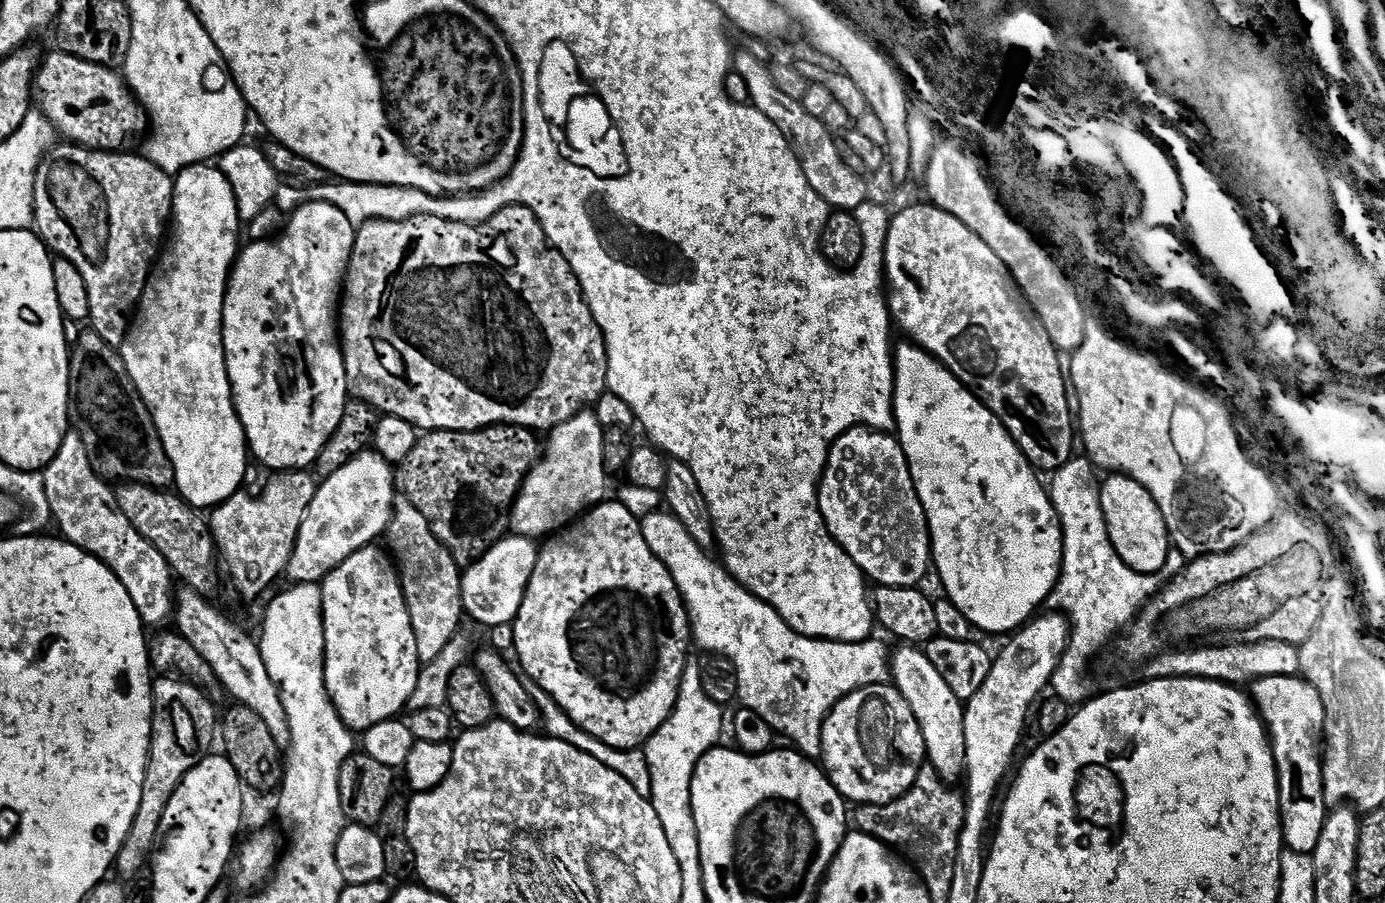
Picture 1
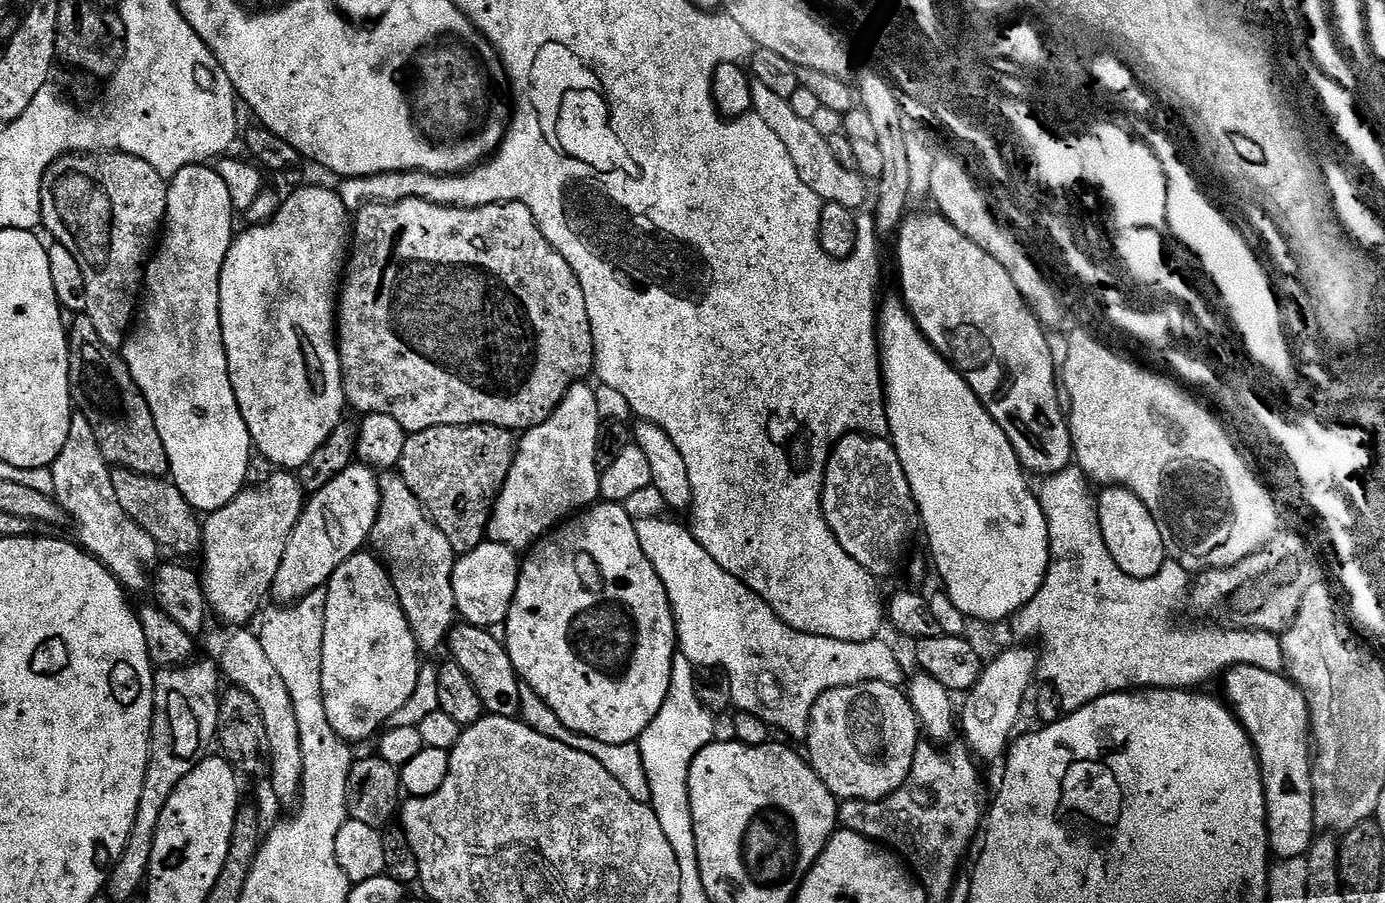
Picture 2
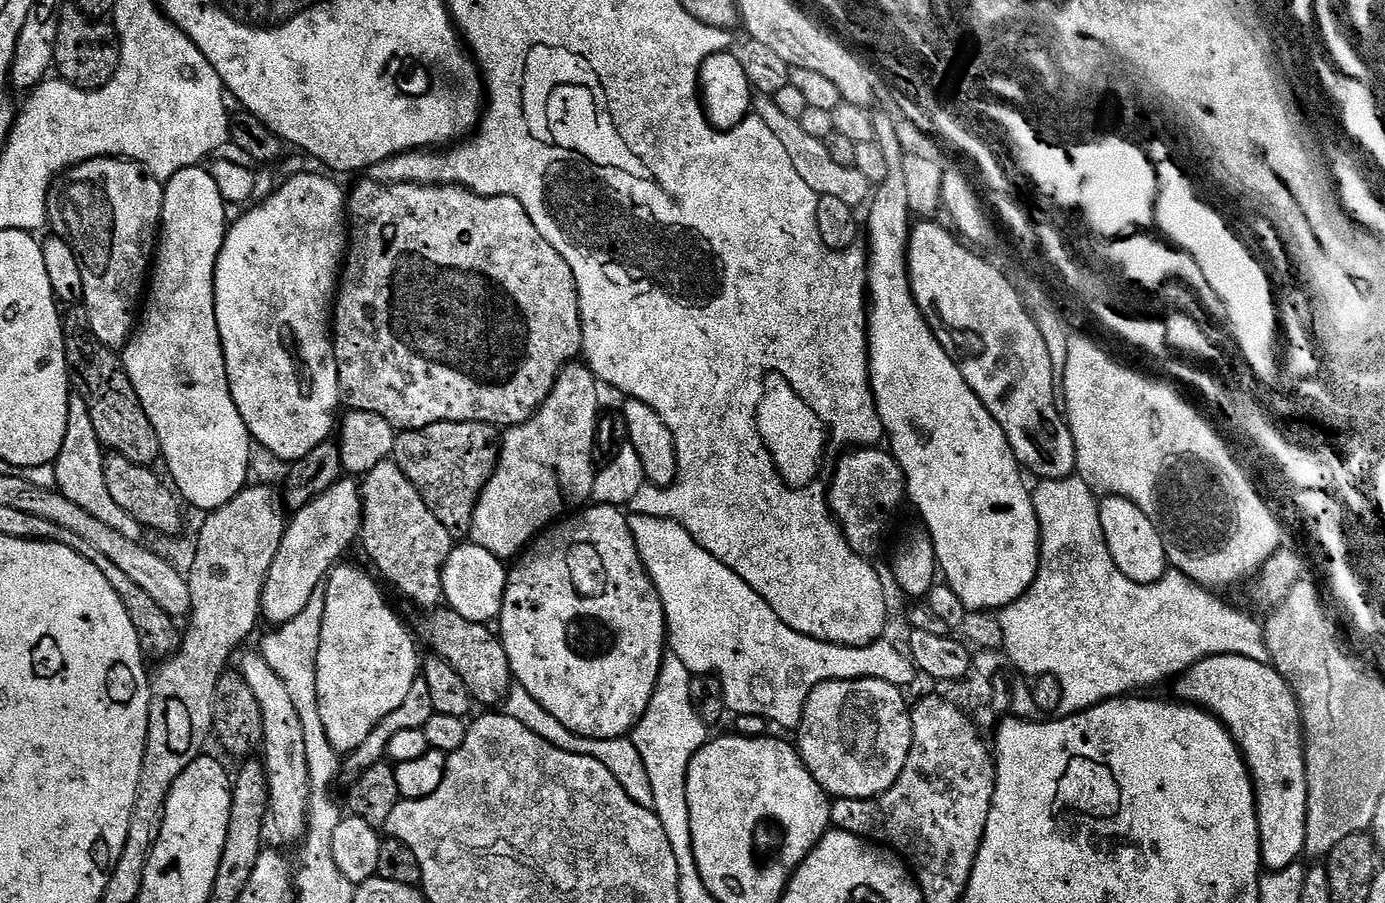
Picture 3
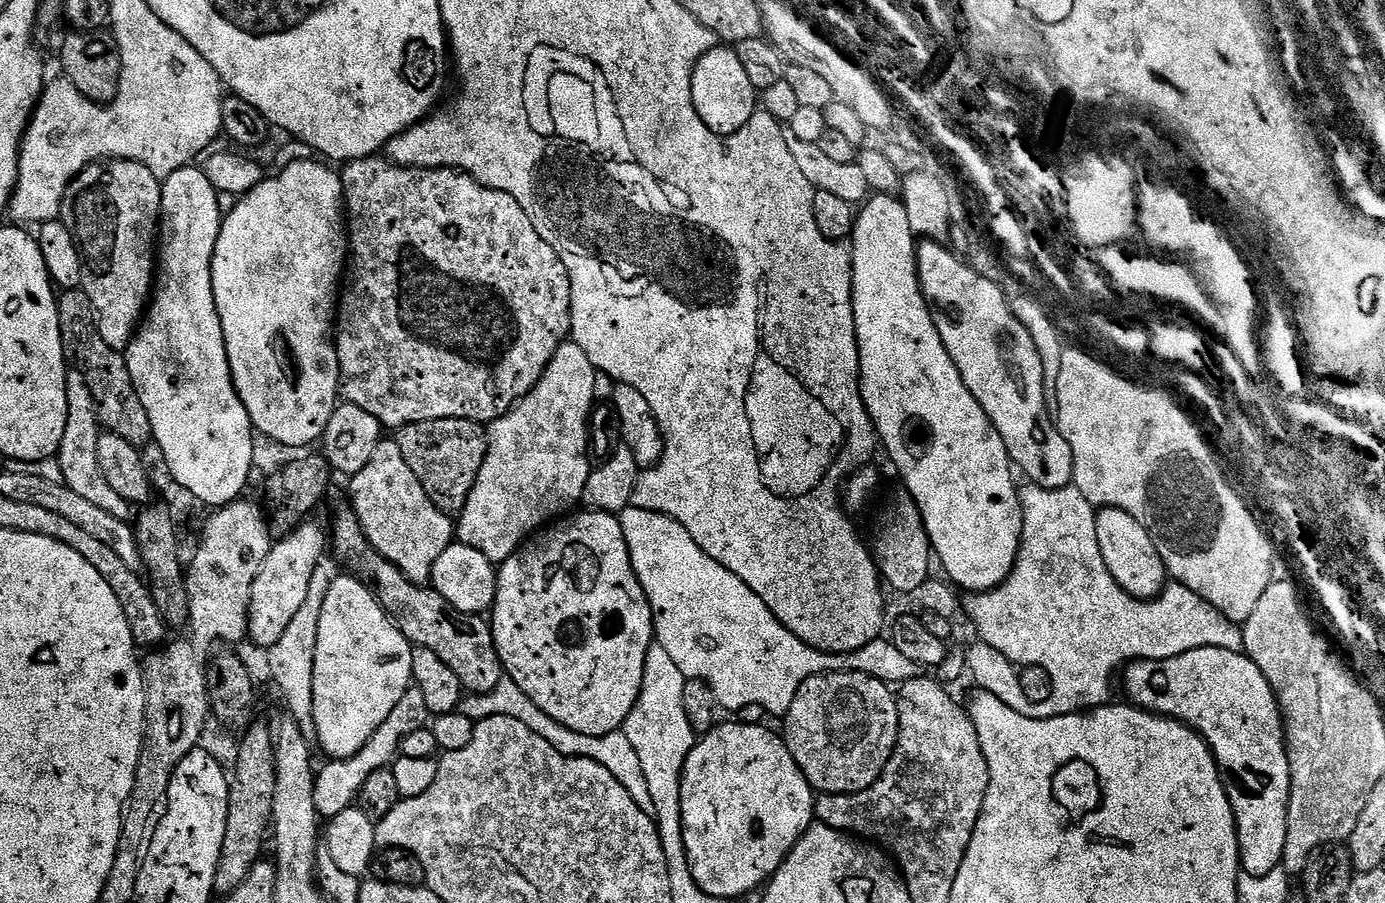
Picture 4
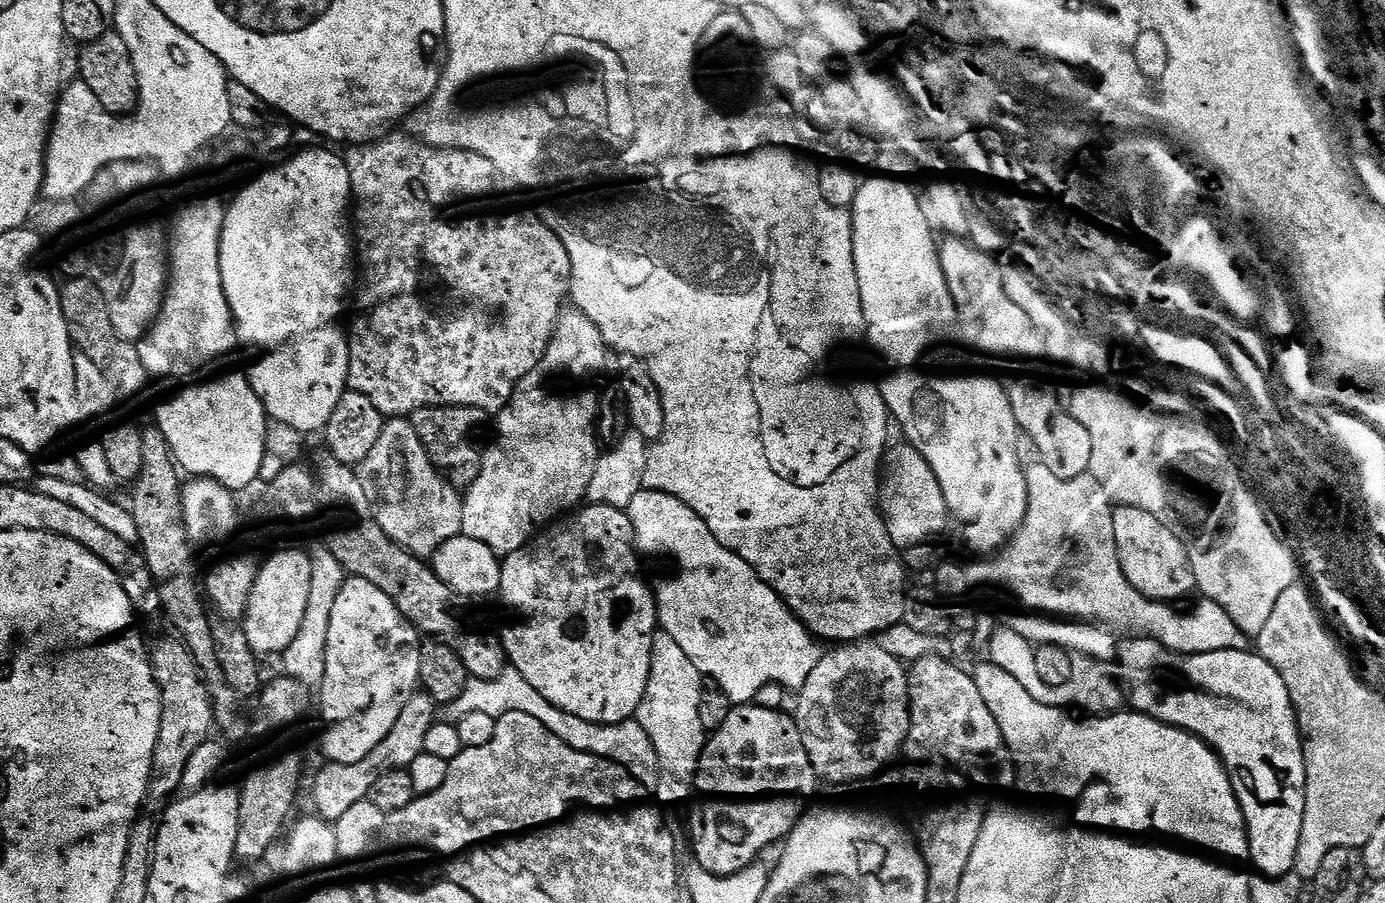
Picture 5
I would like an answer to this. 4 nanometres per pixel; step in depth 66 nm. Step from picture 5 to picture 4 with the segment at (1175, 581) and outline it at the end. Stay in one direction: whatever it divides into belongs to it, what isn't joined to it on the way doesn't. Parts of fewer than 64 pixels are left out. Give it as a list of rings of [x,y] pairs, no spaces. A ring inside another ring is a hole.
[[[1104,508],[1096,517],[1098,542],[1106,558],[1106,566],[1110,574],[1114,574],[1116,581],[1125,585],[1133,594],[1143,593],[1145,597],[1152,598],[1163,592],[1166,587],[1166,560],[1160,557],[1147,526],[1138,517],[1139,515],[1131,512],[1123,512],[1121,508]]]

